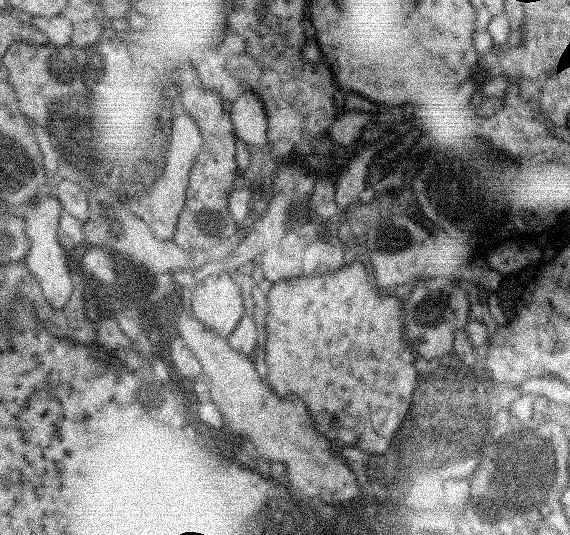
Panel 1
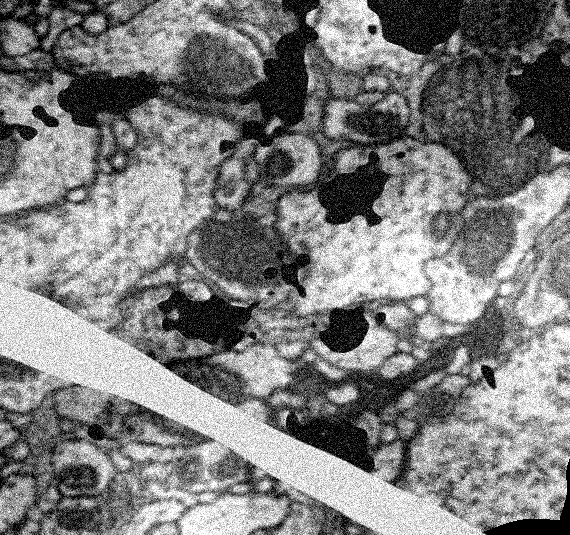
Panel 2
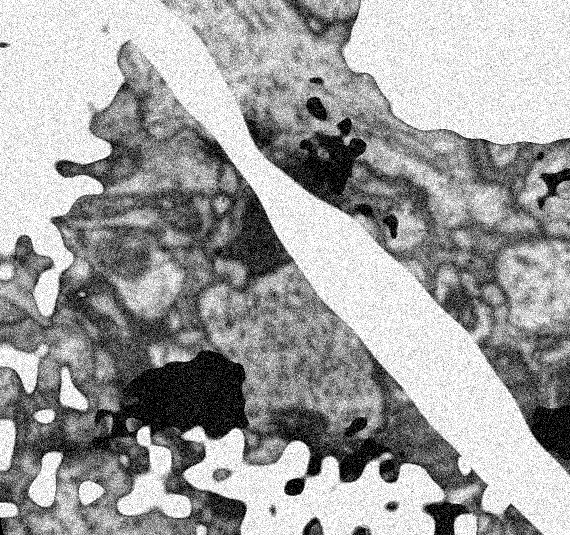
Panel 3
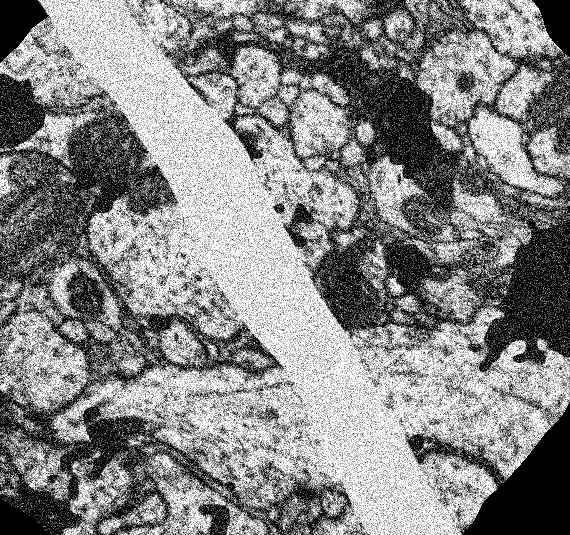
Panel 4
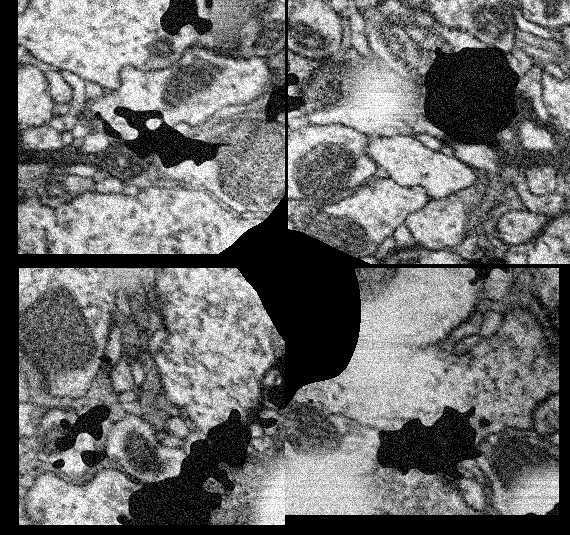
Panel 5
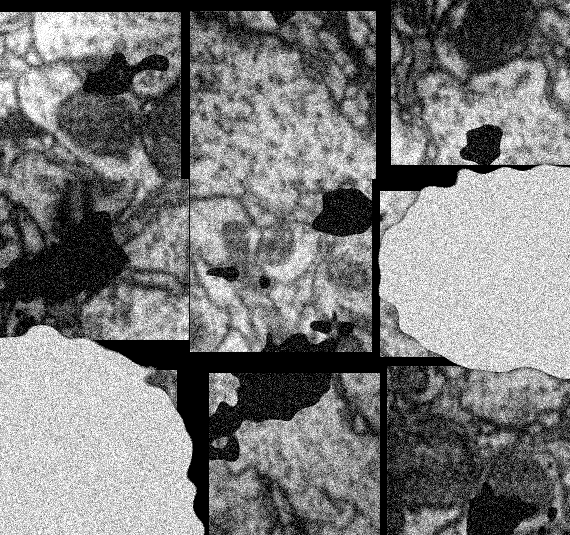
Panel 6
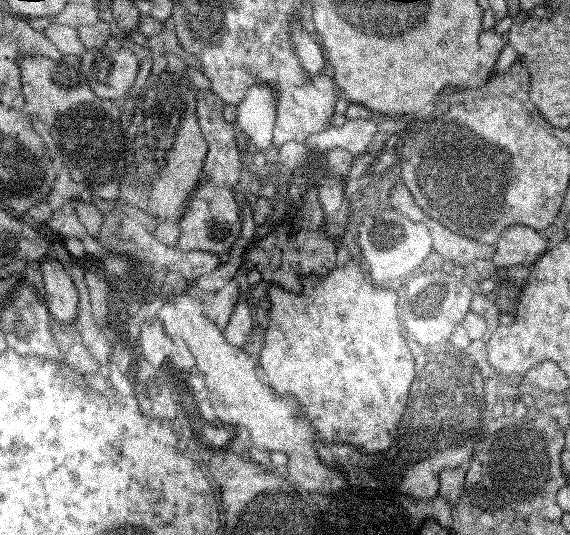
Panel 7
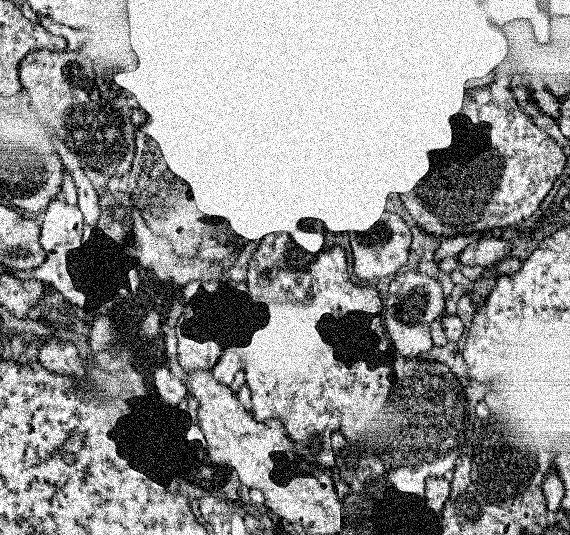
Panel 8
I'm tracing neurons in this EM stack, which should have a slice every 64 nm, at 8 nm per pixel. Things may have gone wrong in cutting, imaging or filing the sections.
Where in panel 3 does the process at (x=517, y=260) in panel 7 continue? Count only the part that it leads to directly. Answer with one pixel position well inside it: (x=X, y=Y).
(x=463, y=238)

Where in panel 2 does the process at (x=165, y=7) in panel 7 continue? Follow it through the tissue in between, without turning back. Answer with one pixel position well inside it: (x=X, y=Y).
(x=19, y=420)

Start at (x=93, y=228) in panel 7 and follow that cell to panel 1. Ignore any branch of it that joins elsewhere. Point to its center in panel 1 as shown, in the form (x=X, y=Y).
(x=72, y=198)

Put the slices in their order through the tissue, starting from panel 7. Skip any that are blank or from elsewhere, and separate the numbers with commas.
7, 1, 8, 5, 2, 6, 3, 4

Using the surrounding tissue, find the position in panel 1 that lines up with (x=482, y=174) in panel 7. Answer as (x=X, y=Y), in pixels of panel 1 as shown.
(x=487, y=180)

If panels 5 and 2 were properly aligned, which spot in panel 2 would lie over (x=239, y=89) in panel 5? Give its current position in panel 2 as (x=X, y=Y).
(x=531, y=220)

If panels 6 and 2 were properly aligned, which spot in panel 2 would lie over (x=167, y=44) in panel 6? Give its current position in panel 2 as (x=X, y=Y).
(x=415, y=162)

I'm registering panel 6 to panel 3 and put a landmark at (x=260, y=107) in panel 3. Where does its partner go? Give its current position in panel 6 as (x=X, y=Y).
(x=293, y=490)

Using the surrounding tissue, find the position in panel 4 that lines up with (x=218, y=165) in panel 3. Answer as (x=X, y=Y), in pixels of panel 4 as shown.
(x=423, y=310)

